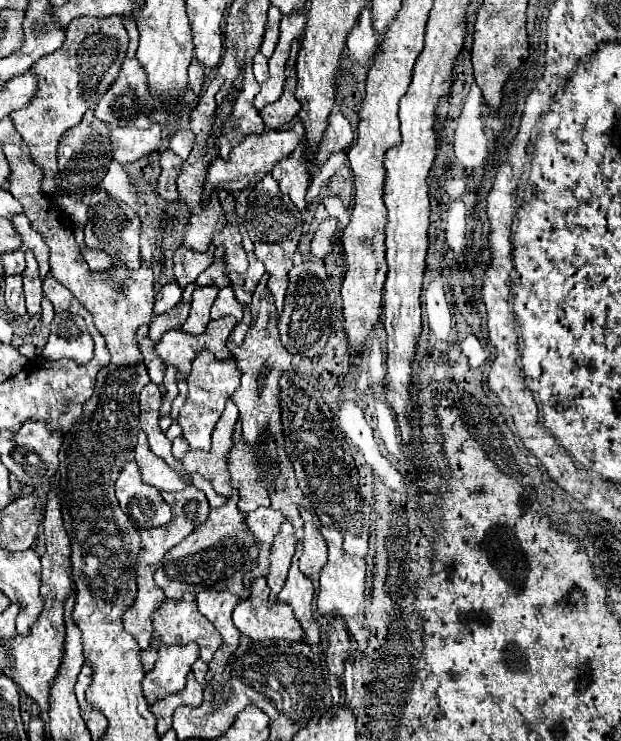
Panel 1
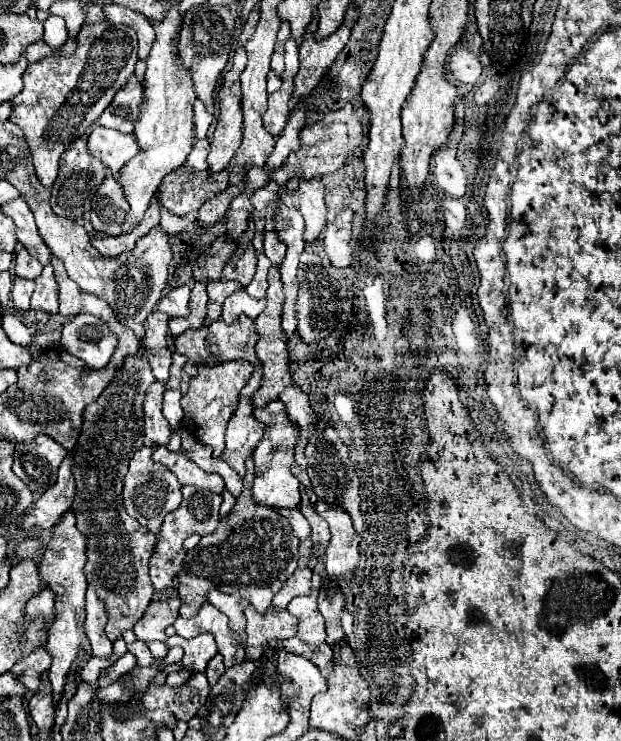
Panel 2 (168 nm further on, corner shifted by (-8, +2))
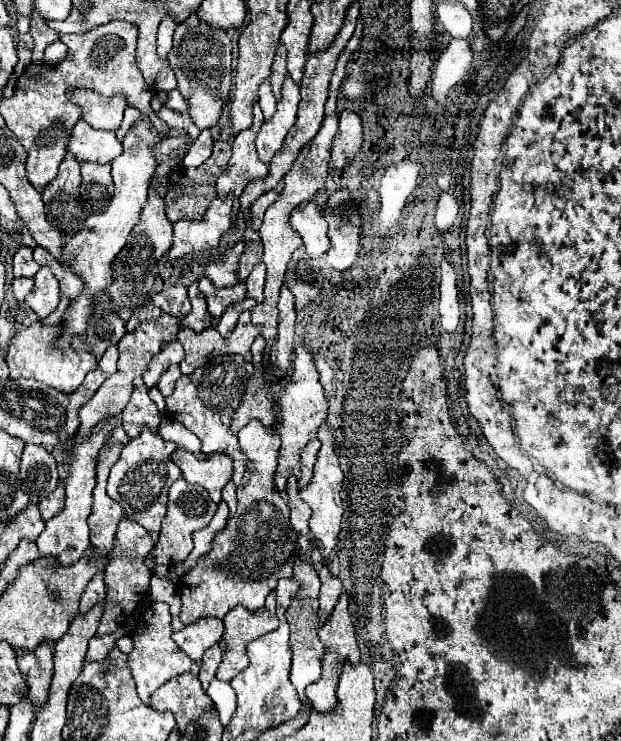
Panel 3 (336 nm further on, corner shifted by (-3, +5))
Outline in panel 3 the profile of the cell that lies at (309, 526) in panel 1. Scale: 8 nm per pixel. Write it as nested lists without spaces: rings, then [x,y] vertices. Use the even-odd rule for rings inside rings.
[[[291,477],[287,481],[287,497],[289,497],[289,507],[291,507],[291,525],[299,535],[309,537],[309,519],[311,519],[311,507],[299,497],[299,487],[297,479]]]

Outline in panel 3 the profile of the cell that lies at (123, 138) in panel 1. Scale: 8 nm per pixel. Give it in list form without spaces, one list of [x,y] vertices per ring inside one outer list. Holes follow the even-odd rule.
[[[79,119],[69,139],[69,151],[79,161],[111,163],[123,153],[123,145],[115,137],[115,133],[93,129],[91,125],[87,125],[87,121]]]

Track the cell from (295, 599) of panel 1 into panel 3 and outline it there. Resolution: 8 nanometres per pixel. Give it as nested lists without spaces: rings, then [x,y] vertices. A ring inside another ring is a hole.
[[[293,599],[293,603],[289,605],[289,609],[285,611],[285,619],[291,625],[291,653],[293,653],[293,661],[291,661],[291,683],[297,689],[297,693],[301,695],[301,699],[305,697],[305,687],[311,685],[313,681],[317,681],[321,677],[321,655],[325,655],[327,647],[323,647],[323,641],[317,635],[319,629],[319,617],[317,617],[317,599]]]

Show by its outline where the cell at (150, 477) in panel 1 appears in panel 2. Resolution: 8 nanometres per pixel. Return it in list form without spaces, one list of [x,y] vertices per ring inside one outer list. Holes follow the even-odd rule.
[[[158,446],[156,452],[152,454],[152,460],[168,466],[184,486],[192,484],[192,486],[198,486],[198,488],[208,488],[216,494],[224,492],[224,480],[222,480],[220,474],[204,472],[200,466],[196,466],[182,452],[170,452],[166,446]]]

